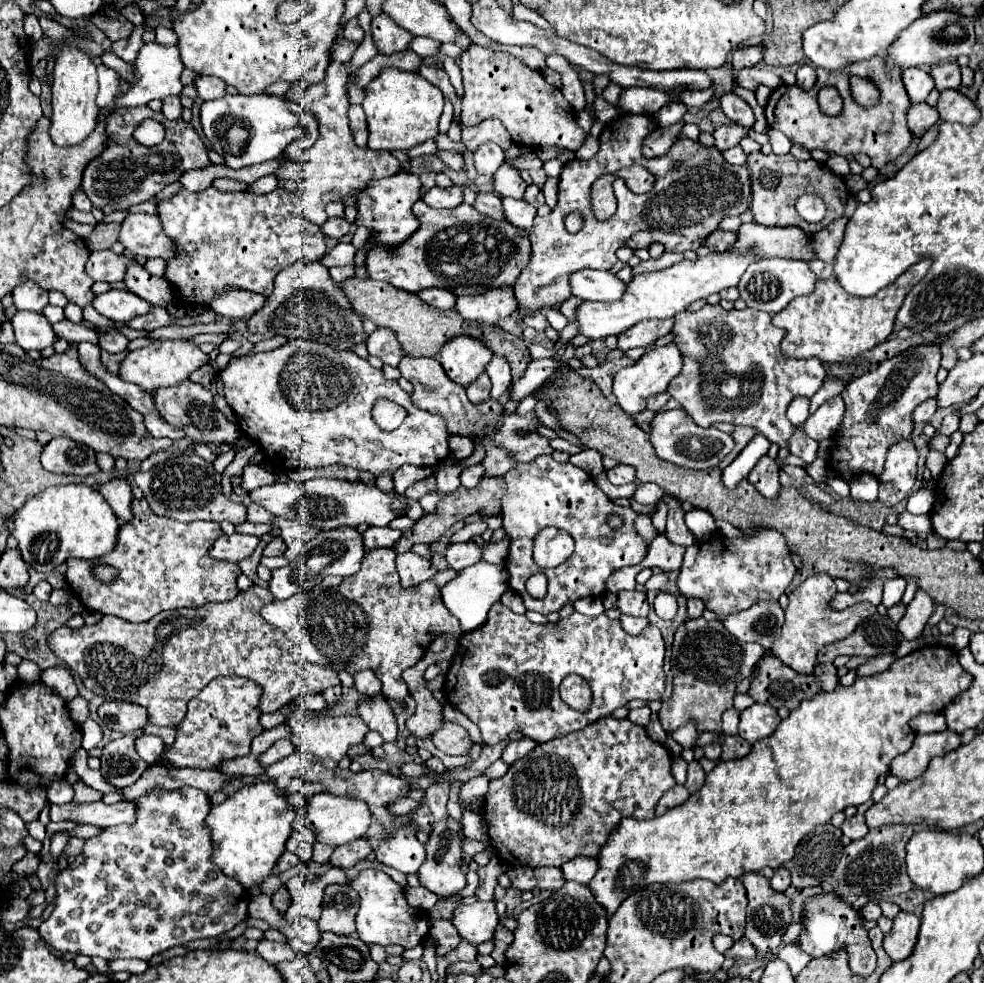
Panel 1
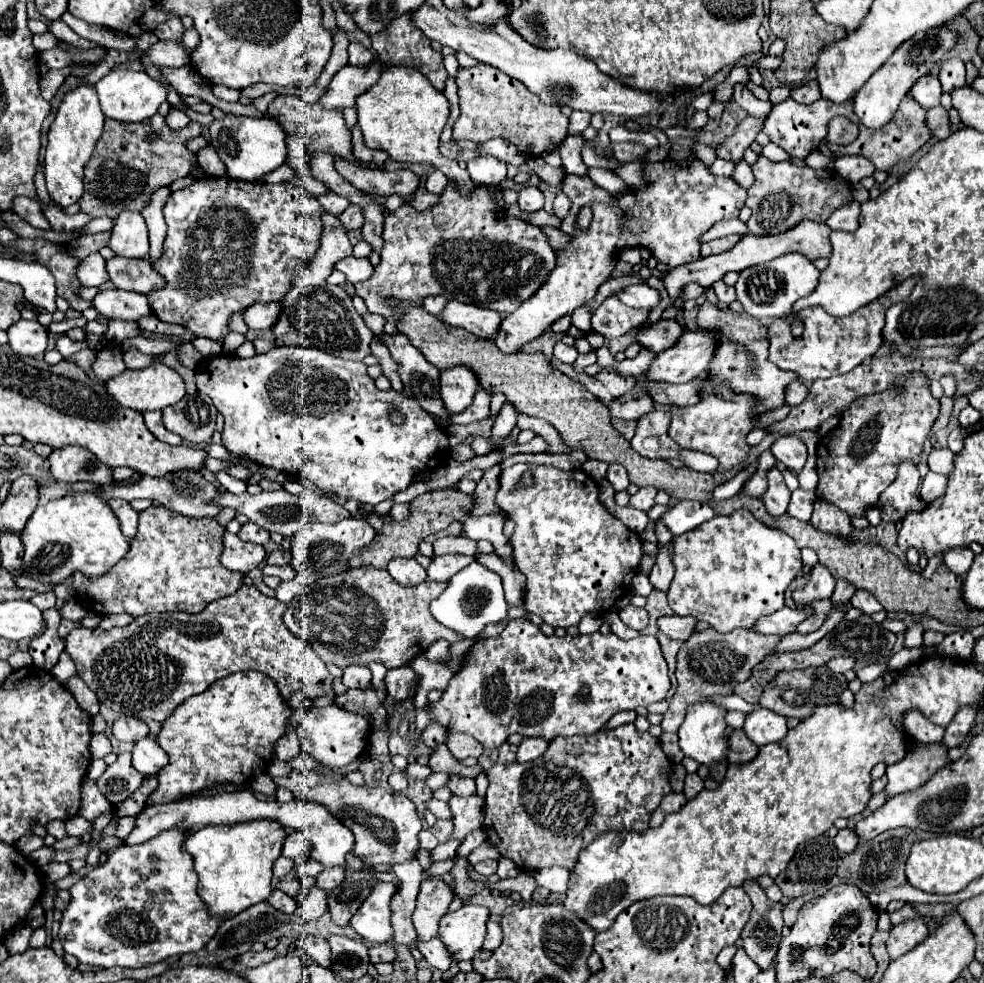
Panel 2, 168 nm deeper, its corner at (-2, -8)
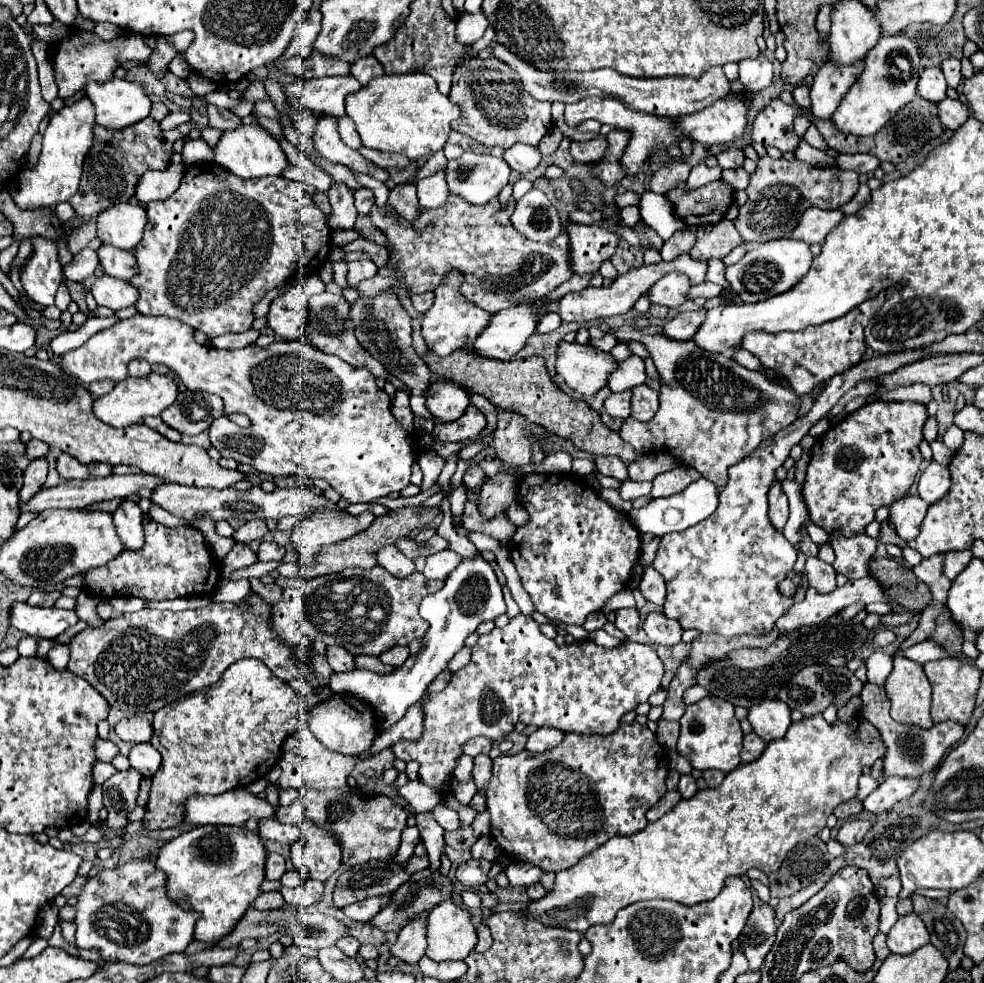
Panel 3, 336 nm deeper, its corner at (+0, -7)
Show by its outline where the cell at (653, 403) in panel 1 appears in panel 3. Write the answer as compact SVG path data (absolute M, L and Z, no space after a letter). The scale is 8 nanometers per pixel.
M624 391L624 393L612 393L606 401L604 401L604 409L610 417L628 417L630 415L630 397L632 391Z

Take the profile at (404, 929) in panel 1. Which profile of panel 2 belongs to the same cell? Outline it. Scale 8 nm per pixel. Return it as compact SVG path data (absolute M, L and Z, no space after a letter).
M378 882L370 896L352 916L350 926L366 940L374 944L386 944L394 938L390 900L396 894L396 886L390 882Z

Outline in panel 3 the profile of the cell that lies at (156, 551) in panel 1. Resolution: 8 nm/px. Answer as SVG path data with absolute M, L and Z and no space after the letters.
M144 521L146 543L140 551L122 551L108 565L90 569L84 587L100 597L136 595L150 601L176 599L184 595L212 595L220 573L212 571L212 553L204 543L204 535L188 525L164 527L156 521Z

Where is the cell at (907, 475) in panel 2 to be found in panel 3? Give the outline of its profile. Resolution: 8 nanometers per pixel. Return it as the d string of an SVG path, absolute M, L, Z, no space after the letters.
M902 497L890 505L890 523L894 525L900 539L910 541L920 533L920 525L924 521L928 503L920 497Z

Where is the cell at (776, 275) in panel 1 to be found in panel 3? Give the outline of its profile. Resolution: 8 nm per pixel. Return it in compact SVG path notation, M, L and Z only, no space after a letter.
M774 239L764 245L750 247L748 253L738 263L726 269L726 281L744 303L762 301L762 299L780 295L786 289L792 289L808 273L812 259L814 257L810 253L808 243L798 239Z

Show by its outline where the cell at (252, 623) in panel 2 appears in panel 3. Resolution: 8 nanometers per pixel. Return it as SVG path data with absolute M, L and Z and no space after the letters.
M254 593L248 595L248 601L248 609L242 609L236 603L210 603L202 609L190 611L142 609L138 613L124 613L116 619L106 621L102 627L80 631L70 641L68 669L86 679L96 691L100 691L100 695L106 697L112 707L130 713L154 713L160 707L178 701L186 693L210 687L220 679L228 665L246 657L256 657L264 661L266 667L286 683L296 677L304 677L312 687L318 687L318 681L310 673L300 673L300 669L292 661L294 649L290 647L290 643L284 643L284 639L274 633L270 607Z

